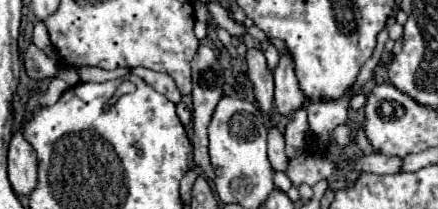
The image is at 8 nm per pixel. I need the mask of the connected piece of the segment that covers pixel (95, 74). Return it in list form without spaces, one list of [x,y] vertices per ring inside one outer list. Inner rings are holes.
[[[81,65],[77,69],[79,69],[79,75],[81,75],[81,81],[97,81],[97,83],[103,83],[103,81],[109,81],[109,79],[119,79],[119,77],[125,77],[129,73],[127,69],[107,71],[107,69],[89,67],[89,65]]]

